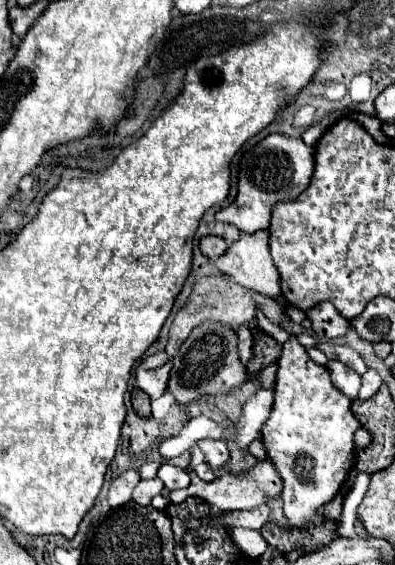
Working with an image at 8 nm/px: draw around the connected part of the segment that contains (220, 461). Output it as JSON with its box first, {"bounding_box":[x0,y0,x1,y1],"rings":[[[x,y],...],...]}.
{"bounding_box":[198,440,230,470],"rings":[[[200,440],[198,446],[204,452],[210,468],[218,470],[230,462],[230,450],[224,440]]]}

